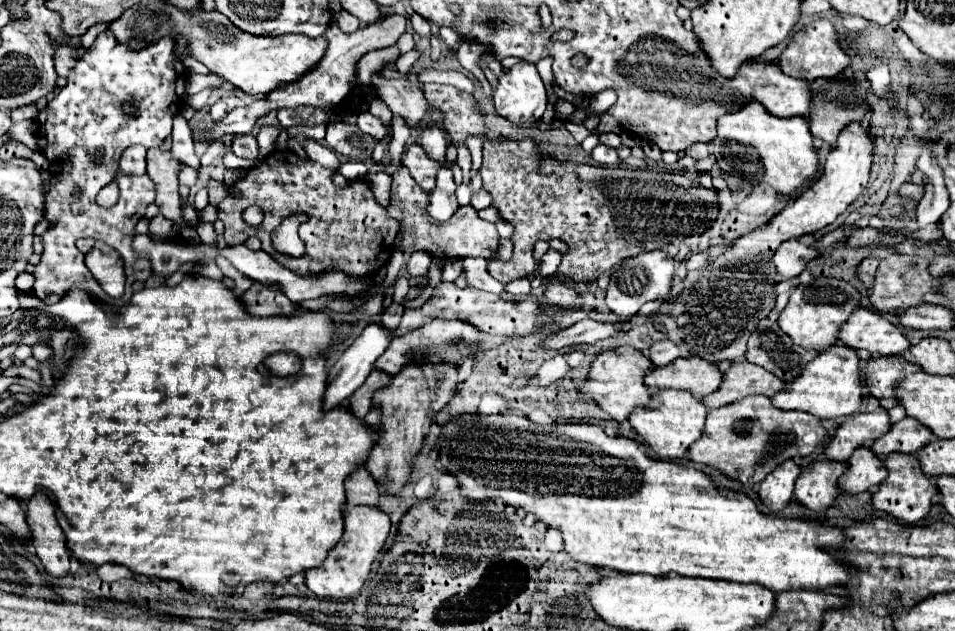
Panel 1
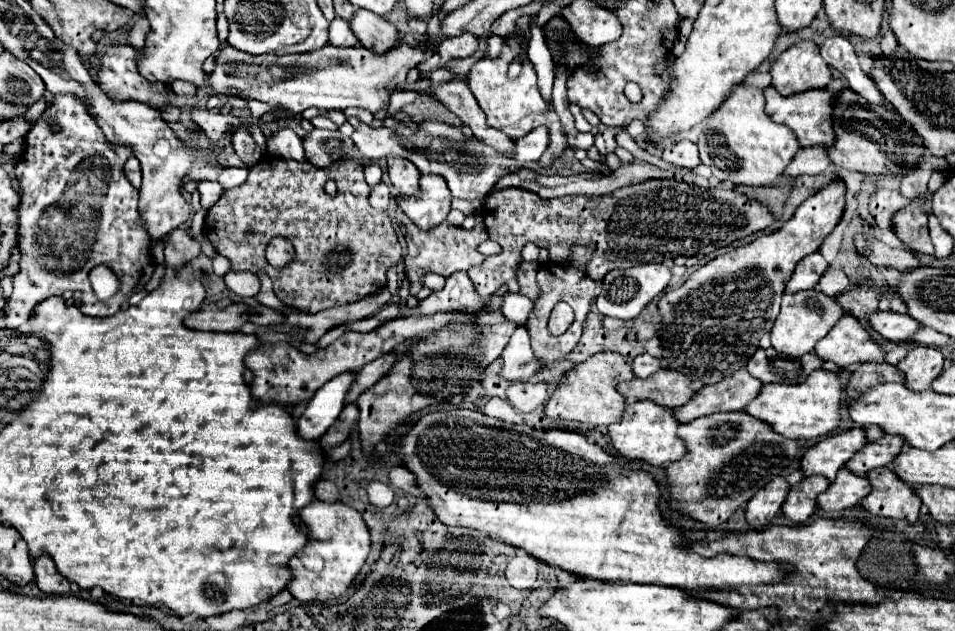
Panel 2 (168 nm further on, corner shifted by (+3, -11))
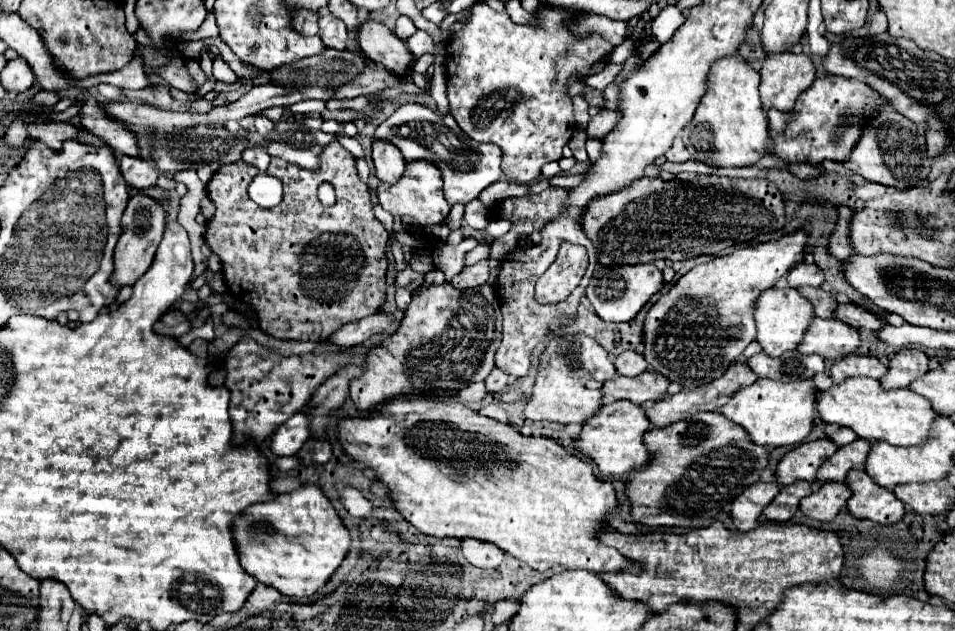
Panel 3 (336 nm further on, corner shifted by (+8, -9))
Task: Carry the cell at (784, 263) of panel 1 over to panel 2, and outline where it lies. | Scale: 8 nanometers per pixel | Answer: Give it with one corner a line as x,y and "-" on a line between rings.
811,253
807,255
807,259
801,259
795,267
795,273
791,277
791,281
787,283
787,291
797,293
797,291
807,291
813,289
819,279
823,277
823,273
827,271
829,263
823,259
821,253

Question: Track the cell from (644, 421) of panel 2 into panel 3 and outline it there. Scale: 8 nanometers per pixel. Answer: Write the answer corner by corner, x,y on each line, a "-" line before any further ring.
614,401
604,405
590,421
584,423
584,429
576,441
576,447
582,455
588,455
596,461
600,475
616,477
628,475
632,469
640,469
650,461
650,451
646,449
642,437
652,427
650,419
646,417
644,409
630,401

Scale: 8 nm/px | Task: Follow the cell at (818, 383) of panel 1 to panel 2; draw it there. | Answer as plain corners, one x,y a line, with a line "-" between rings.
817,369
807,377
805,383
799,385
781,385
781,383
763,385
759,395
743,411
771,425
775,433
787,439
809,441
829,435
839,425
839,399
841,399
839,375
825,369

